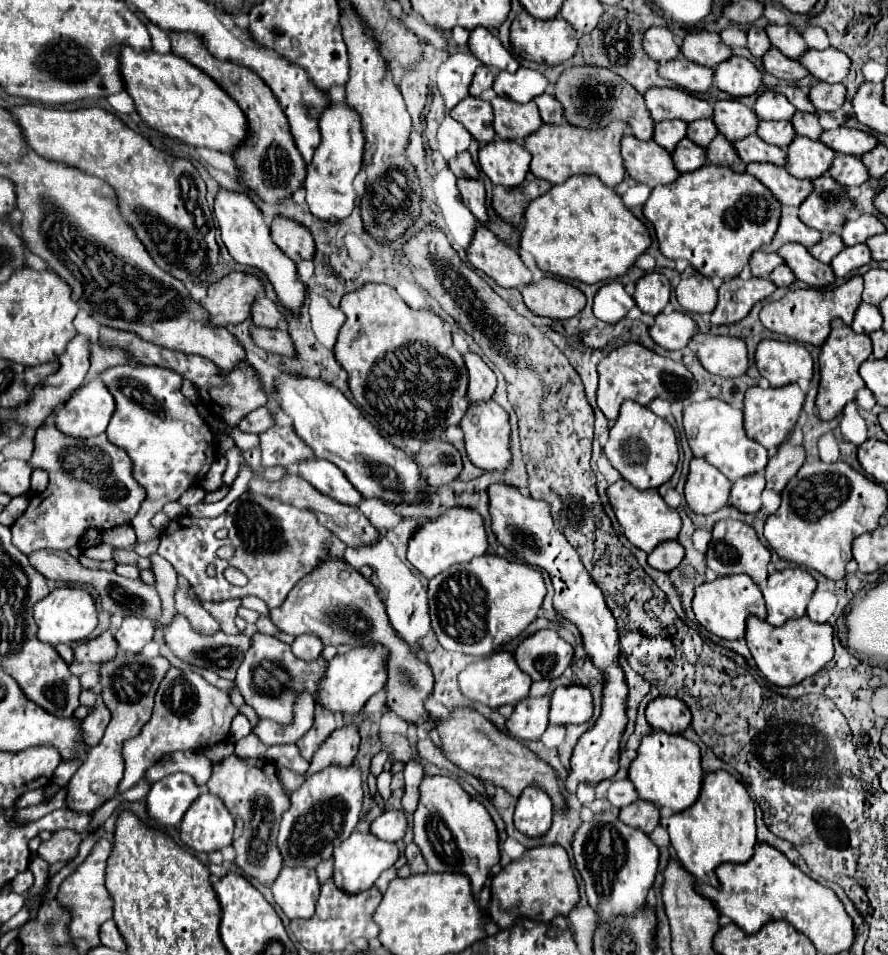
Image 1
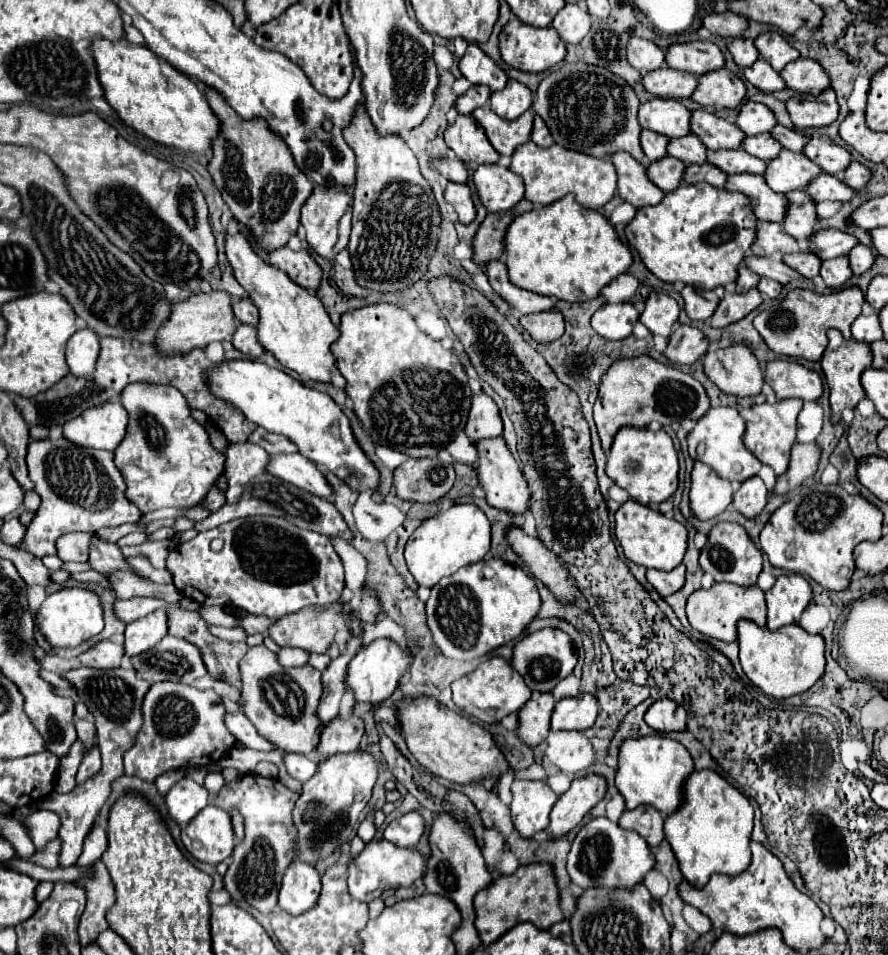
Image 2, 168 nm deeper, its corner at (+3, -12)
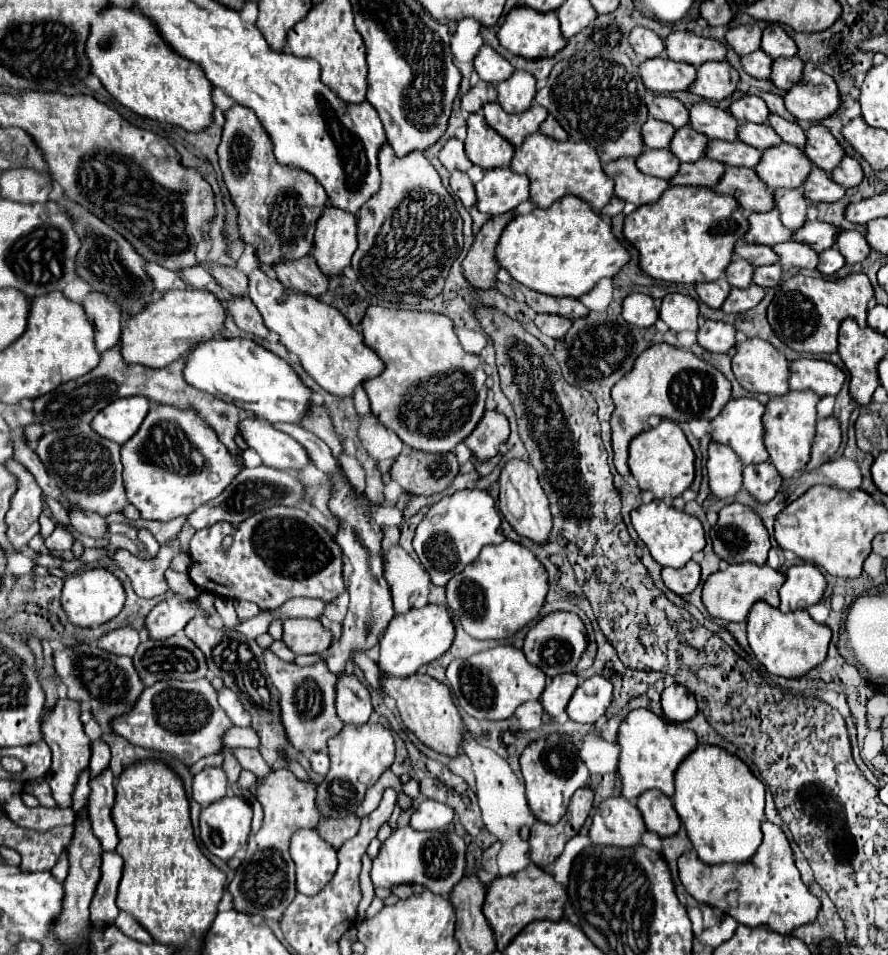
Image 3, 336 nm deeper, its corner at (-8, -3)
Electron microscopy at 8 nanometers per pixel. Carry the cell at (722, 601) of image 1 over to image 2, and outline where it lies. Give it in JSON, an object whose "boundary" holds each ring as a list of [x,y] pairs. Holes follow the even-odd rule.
{"boundary":[[[720,582],[714,584],[712,588],[704,590],[700,588],[698,592],[694,592],[688,598],[686,604],[686,614],[688,614],[688,622],[694,630],[698,630],[700,634],[708,636],[708,638],[716,638],[722,642],[734,642],[738,636],[736,632],[736,624],[740,620],[752,620],[758,626],[766,626],[766,602],[764,602],[764,592],[758,586],[750,586],[750,588],[742,588],[736,584],[728,584],[728,582]]]}

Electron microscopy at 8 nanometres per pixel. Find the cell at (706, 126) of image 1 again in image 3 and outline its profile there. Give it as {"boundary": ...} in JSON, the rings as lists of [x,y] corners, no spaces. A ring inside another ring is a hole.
{"boundary":[[[685,125],[685,127],[677,129],[675,137],[671,139],[669,151],[681,163],[693,163],[693,161],[705,157],[705,145],[707,145],[707,137]]]}

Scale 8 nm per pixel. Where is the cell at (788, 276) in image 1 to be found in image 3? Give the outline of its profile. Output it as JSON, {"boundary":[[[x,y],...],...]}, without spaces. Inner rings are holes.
{"boundary":[[[779,263],[773,265],[763,265],[763,267],[755,267],[753,273],[753,283],[761,285],[761,287],[775,287],[781,283],[781,275],[783,275],[783,267]]]}

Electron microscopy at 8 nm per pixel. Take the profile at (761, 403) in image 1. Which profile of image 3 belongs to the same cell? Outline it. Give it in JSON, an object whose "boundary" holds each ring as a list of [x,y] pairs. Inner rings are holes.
{"boundary":[[[805,389],[805,391],[789,391],[787,395],[773,397],[767,405],[765,413],[765,447],[769,457],[783,479],[789,479],[795,471],[805,469],[811,455],[811,443],[815,437],[815,423],[817,423],[817,405],[819,397]]]}

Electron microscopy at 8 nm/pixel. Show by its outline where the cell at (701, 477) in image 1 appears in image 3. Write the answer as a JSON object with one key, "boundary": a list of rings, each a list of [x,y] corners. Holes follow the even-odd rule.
{"boundary":[[[717,441],[709,443],[707,471],[709,471],[711,491],[719,499],[737,495],[737,491],[743,485],[743,479],[741,479],[743,463],[741,459],[737,459],[735,451],[731,451],[729,445],[721,445]]]}

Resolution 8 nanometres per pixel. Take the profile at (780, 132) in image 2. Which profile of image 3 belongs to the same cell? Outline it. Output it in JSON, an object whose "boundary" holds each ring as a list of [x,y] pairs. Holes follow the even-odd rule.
{"boundary":[[[769,115],[769,125],[773,127],[773,131],[789,145],[795,145],[795,147],[803,147],[805,145],[805,131],[797,125],[797,123],[791,123],[791,121],[785,121],[781,119],[779,115]]]}

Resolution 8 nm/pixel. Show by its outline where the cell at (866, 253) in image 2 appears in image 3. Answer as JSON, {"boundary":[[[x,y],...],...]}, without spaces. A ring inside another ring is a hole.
{"boundary":[[[841,229],[841,235],[837,235],[835,247],[839,249],[839,253],[845,257],[849,265],[863,261],[871,251],[865,237],[859,231],[851,231],[851,229]]]}

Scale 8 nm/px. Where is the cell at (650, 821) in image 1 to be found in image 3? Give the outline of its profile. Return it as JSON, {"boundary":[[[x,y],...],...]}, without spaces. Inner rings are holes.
{"boundary":[[[645,791],[645,795],[639,797],[637,807],[643,813],[647,829],[659,837],[671,837],[679,831],[681,819],[673,807],[673,801],[667,795],[661,795],[661,791]]]}

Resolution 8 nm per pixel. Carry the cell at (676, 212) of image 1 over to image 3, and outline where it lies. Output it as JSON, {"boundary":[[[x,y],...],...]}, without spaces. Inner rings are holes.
{"boundary":[[[669,187],[661,199],[637,207],[625,217],[623,235],[639,251],[639,267],[645,275],[669,283],[717,281],[733,255],[735,241],[747,229],[749,213],[731,197],[707,187]]]}

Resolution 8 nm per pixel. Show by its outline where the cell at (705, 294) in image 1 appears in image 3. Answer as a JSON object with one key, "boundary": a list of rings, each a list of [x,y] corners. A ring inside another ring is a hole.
{"boundary":[[[721,277],[721,279],[713,281],[713,283],[697,283],[697,285],[695,285],[695,291],[697,291],[699,299],[701,299],[705,305],[709,305],[709,307],[713,307],[713,309],[719,309],[719,307],[723,305],[723,301],[727,299],[731,287],[729,287],[729,283]]]}

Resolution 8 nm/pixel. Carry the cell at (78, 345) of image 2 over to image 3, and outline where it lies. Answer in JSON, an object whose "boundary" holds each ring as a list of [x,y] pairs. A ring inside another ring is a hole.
{"boundary":[[[91,291],[81,303],[89,321],[95,325],[95,345],[97,351],[103,353],[115,347],[121,339],[121,307],[117,303],[105,299],[99,291]]]}

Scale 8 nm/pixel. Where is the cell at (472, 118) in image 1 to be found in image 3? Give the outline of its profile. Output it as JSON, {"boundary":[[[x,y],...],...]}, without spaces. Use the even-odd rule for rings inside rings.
{"boundary":[[[471,113],[467,119],[465,151],[469,161],[481,169],[505,169],[513,157],[513,145],[493,131],[481,113]]]}

